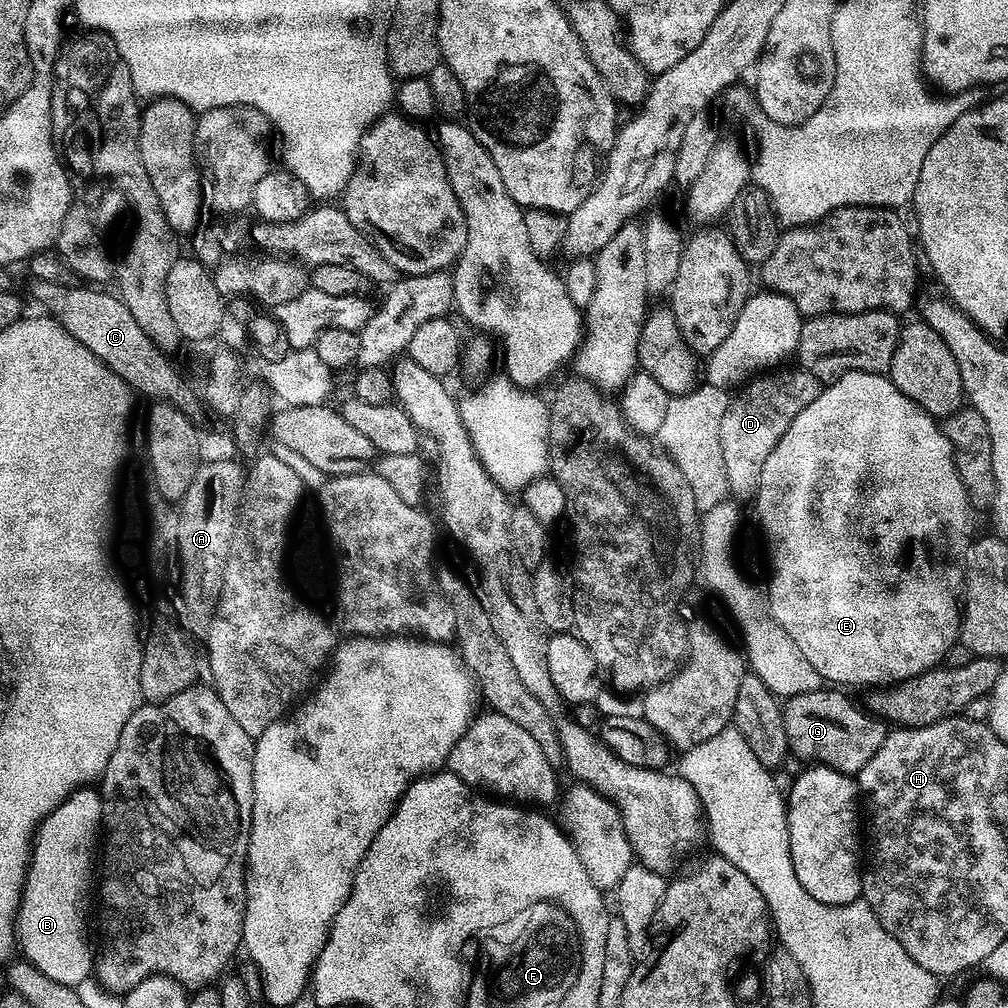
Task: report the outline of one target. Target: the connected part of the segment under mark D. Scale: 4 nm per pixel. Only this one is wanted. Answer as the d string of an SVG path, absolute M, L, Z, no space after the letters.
M780 366L775 370L765 371L763 374L749 379L735 393L737 396L733 395L729 399L728 408L720 420L719 435L726 482L729 493L737 501L751 501L755 497L756 491L760 488L762 466L766 466L766 458L770 458L770 454L778 446L778 442L782 442L782 434L786 434L786 430L790 430L790 422L794 422L794 418L798 418L798 414L802 414L802 410L806 410L806 406L810 406L810 402L814 402L814 398L818 398L820 393L822 381L814 378L814 374L810 374L806 369L799 366L784 367L788 366Z

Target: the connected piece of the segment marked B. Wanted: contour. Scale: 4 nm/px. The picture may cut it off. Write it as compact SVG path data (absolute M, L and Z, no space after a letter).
M85 786L70 793L37 828L20 893L14 936L19 951L20 948L24 951L23 959L42 970L46 978L54 978L54 982L62 982L68 988L75 988L82 982L89 975L92 964L92 952L84 941L84 895L88 892L88 883L94 880L92 847L95 844L97 847L103 818L102 801L95 787Z

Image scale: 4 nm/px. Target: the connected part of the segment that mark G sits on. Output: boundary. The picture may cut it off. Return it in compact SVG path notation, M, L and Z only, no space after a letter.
M822 686L817 692L790 696L783 701L782 713L788 752L816 766L859 774L866 762L874 758L878 746L882 746L886 728L877 717L869 714L863 707L855 708L840 692L843 691Z

